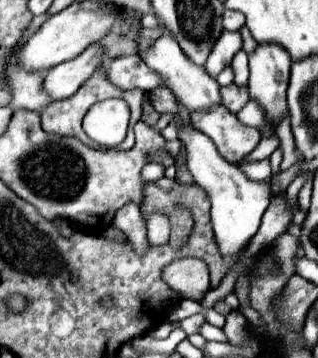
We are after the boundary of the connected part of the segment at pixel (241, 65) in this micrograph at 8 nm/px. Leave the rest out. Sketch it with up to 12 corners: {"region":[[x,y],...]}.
{"region":[[243,50],[231,62],[237,86],[247,86],[249,58]]}

